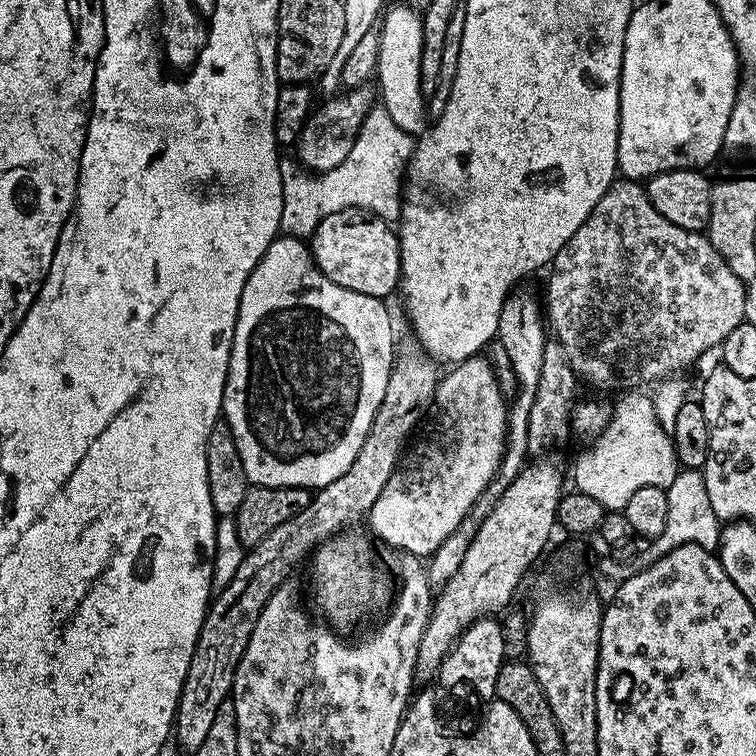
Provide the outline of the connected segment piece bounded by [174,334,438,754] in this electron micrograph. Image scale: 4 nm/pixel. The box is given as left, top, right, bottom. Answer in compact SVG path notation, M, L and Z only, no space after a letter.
M405 334L395 337L392 369L386 382L386 394L382 394L382 406L378 406L370 434L366 434L366 442L362 442L358 458L350 462L350 470L346 470L342 478L334 478L334 482L325 488L315 489L306 510L279 524L270 534L266 534L266 538L262 538L262 542L258 542L258 546L247 549L234 578L230 578L228 585L215 593L202 622L194 658L190 658L190 670L186 670L186 682L176 707L174 740L185 753L194 754L198 746L202 746L210 725L214 723L214 714L218 714L218 706L231 697L234 670L238 670L246 642L250 642L250 634L254 634L254 622L258 622L262 606L270 602L270 594L281 588L291 577L288 575L303 560L305 563L325 540L347 529L344 527L358 516L367 514L378 494L382 494L382 486L390 482L390 474L401 463L402 453L409 443L408 435L415 430L424 411L427 408L429 411L436 399L436 368L437 361L417 342L415 336Z

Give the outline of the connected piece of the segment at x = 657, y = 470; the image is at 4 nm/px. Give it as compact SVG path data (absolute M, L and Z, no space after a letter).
M628 390L610 408L607 424L591 441L592 444L576 460L570 472L575 491L590 494L605 510L623 510L626 502L642 486L667 489L678 473L676 451L670 434L662 430L654 414L651 395L640 390Z

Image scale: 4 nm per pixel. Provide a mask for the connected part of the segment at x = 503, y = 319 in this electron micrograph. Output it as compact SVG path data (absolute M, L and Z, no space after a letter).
M518 290L506 298L506 302L502 306L502 314L498 314L496 340L506 350L514 374L517 376L517 392L508 406L504 457L500 463L500 469L496 471L496 477L492 479L490 486L478 498L478 502L472 508L471 515L460 523L458 530L454 530L454 534L450 534L450 538L446 538L446 542L442 542L442 546L438 546L438 550L433 552L427 561L428 582L432 586L443 586L458 570L458 566L462 564L462 558L466 556L466 550L474 538L477 523L486 518L488 511L496 505L497 498L514 482L514 478L518 478L518 474L530 460L528 451L530 406L534 406L538 382L542 378L542 358L544 357L544 350L550 342L549 333L546 331L546 312L541 301L540 304L536 301L534 293L520 293L520 290Z

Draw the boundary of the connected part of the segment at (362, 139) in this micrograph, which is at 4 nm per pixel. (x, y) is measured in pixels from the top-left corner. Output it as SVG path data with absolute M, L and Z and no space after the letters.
M385 111L369 112L342 166L334 166L334 170L319 173L309 184L299 184L291 178L284 179L280 232L286 236L310 238L322 218L330 218L330 214L347 208L364 208L389 222L399 221L400 197L413 147L414 136L399 129Z

